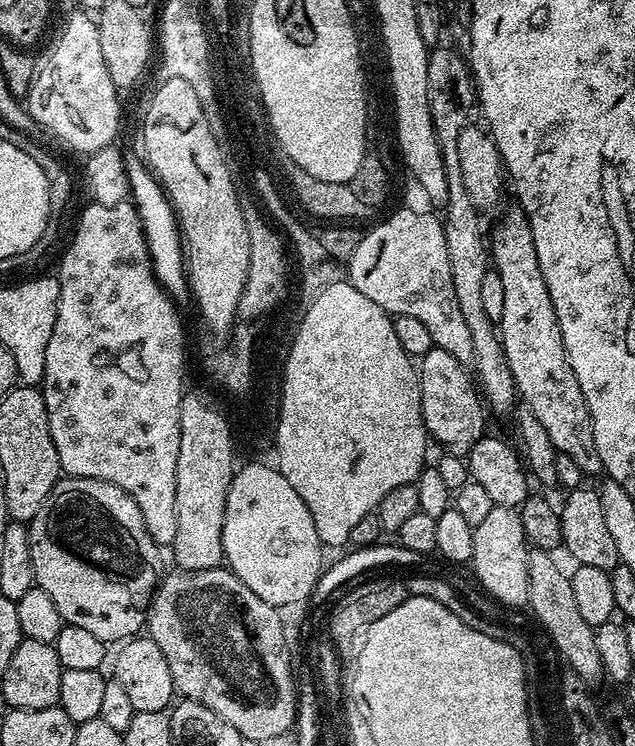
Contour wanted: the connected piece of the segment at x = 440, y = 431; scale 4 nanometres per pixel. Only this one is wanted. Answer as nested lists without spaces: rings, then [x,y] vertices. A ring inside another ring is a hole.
[[[433,347],[425,356],[419,357],[418,375],[420,378],[420,405],[422,406],[421,420],[424,421],[429,437],[440,444],[445,444],[445,449],[456,454],[467,454],[473,446],[486,434],[484,428],[484,414],[486,416],[486,404],[478,391],[477,381],[473,373],[465,365],[454,358],[454,354],[446,354],[446,350]]]

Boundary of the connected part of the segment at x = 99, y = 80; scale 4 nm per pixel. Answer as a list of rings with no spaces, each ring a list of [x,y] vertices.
[[[79,11],[65,22],[48,53],[39,57],[36,80],[28,91],[26,107],[41,129],[53,132],[76,152],[91,154],[109,147],[119,134],[120,100],[114,82],[110,82],[106,58],[102,58],[96,21],[87,11]]]

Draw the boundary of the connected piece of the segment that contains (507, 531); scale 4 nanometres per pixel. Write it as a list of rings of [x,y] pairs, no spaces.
[[[494,506],[490,515],[473,528],[474,554],[470,569],[476,580],[500,604],[509,604],[512,608],[524,608],[528,603],[528,553],[530,545],[523,532],[522,518],[515,508]]]

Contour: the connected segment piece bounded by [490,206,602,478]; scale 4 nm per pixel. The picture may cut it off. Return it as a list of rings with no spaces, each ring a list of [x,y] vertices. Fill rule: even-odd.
[[[512,206],[512,209],[497,222],[492,236],[490,232],[490,264],[498,274],[498,278],[502,278],[504,308],[502,318],[498,321],[498,331],[504,344],[504,357],[510,366],[510,374],[514,374],[516,391],[523,407],[529,408],[534,418],[542,422],[542,427],[546,429],[546,434],[550,434],[550,442],[554,442],[556,451],[567,454],[578,465],[578,470],[584,472],[585,477],[601,475],[598,446],[594,446],[594,426],[590,410],[586,406],[582,386],[578,386],[574,366],[570,366],[570,358],[562,342],[562,326],[558,326],[558,314],[554,314],[550,290],[546,290],[546,278],[542,278],[542,266],[538,266],[538,250],[534,250],[534,234],[519,207]]]

